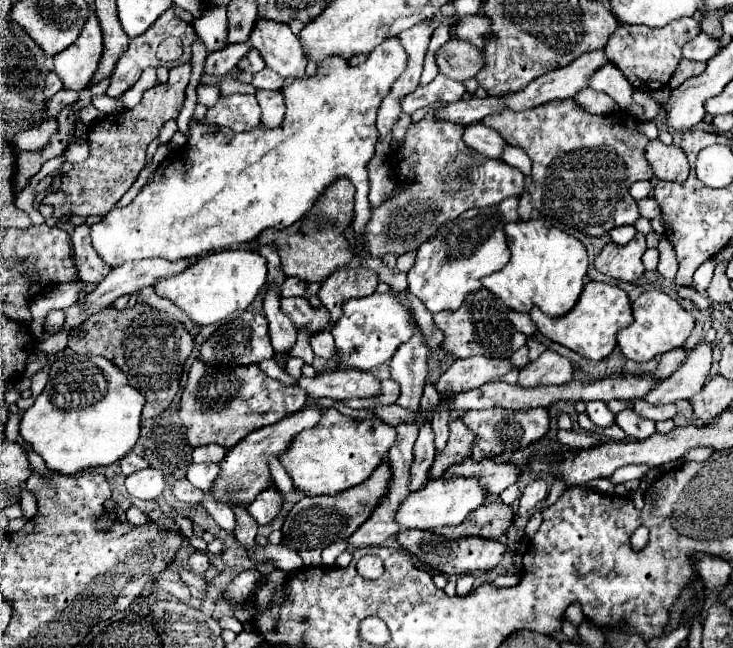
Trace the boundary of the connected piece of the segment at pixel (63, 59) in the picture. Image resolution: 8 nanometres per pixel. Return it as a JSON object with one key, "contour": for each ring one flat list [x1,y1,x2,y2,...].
{"contour":[[90,6,90,14,78,42,54,56,54,72,64,82,64,90,82,92,98,68,98,58,102,58,102,28,94,8]]}

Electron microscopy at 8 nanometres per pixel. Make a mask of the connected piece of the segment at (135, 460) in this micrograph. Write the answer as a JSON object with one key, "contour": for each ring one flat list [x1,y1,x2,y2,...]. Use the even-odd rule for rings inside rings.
{"contour":[[126,454,122,460,120,460,120,468,122,468,122,472,128,476,128,474,134,474,134,472,138,472,138,470,144,470,148,466,148,462,144,460,144,458,140,458,140,456,136,456,136,454]]}

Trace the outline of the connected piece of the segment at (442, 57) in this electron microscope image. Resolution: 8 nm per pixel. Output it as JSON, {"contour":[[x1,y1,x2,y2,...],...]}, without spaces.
{"contour":[[452,38,436,52,436,64,444,76,464,82,480,72,484,60,478,48,474,48,470,42]]}

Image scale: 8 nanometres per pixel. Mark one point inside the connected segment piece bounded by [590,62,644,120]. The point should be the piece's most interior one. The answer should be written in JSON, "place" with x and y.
{"place":[608,79]}

